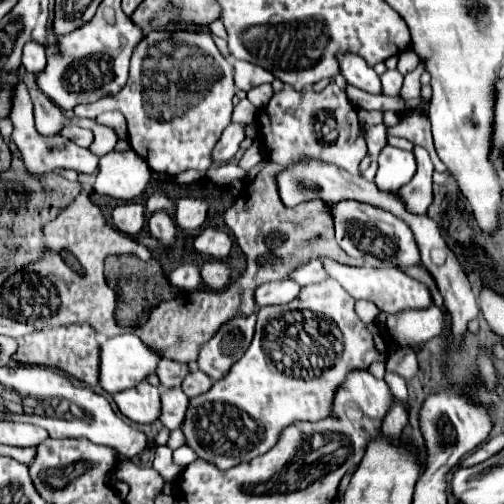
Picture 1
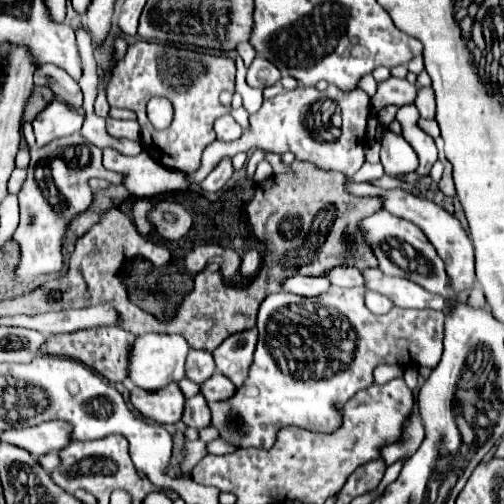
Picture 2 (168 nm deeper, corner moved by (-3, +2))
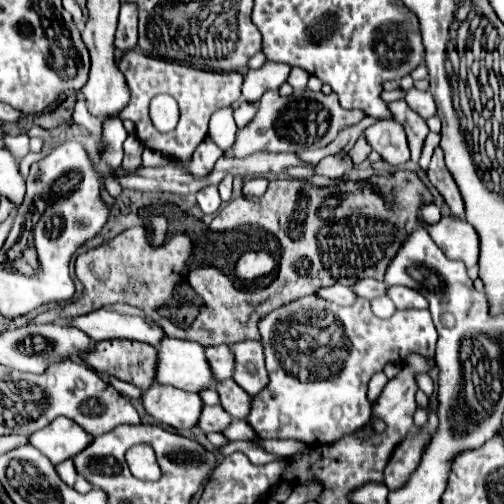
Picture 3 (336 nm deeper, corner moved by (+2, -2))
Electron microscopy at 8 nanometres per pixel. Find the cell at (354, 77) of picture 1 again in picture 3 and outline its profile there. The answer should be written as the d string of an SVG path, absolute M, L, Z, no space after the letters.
M410 88L406 90L406 96L404 96L406 104L418 112L422 118L428 118L436 112L436 104L432 100L432 94L430 92L422 92L422 90L416 90L416 88Z

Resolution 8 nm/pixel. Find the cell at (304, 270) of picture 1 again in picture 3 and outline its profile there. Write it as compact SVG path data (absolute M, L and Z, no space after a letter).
M372 278L360 280L356 286L352 286L352 290L356 290L354 294L358 294L362 298L368 298L368 300L384 294L384 288L386 288L384 282L378 282L378 280L372 280Z

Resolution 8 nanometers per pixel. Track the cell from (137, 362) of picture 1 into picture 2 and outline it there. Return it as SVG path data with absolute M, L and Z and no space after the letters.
M145 334L133 342L129 356L129 378L135 386L145 390L159 390L165 384L187 378L185 358L189 354L189 342L181 334Z

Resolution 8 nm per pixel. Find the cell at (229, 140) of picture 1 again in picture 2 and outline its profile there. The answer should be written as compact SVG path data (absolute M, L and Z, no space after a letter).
M227 158L199 186L201 186L203 192L219 192L227 184L231 174L233 174L233 166L231 166L231 160Z

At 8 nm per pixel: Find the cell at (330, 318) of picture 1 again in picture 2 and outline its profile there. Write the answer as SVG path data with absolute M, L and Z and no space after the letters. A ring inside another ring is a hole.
M333 286L327 294L321 294L321 296L315 296L315 298L303 298L303 296L297 296L297 294L291 294L291 292L275 292L275 294L269 294L263 302L261 302L261 308L259 308L259 314L257 314L257 330L259 330L259 342L257 342L257 350L255 350L255 360L253 360L253 366L251 366L251 372L249 372L249 378L247 382L237 388L235 396L225 400L225 402L211 402L209 408L211 408L211 414L213 414L213 426L217 426L221 430L221 436L239 446L239 448L265 448L269 450L273 444L275 444L275 438L277 438L277 432L281 428L287 428L287 426L299 426L299 428L305 428L309 432L335 432L339 426L341 426L341 420L343 420L343 406L345 402L357 394L359 390L365 390L373 384L373 370L379 366L379 364L415 364L415 366L427 366L427 368L435 368L441 360L441 352L443 352L443 312L437 312L437 310L405 310L405 308L391 308L389 314L385 316L375 316L369 312L369 308L365 306L365 288L337 288ZM349 318L355 318L355 322L351 324ZM313 370L313 372L311 372Z

